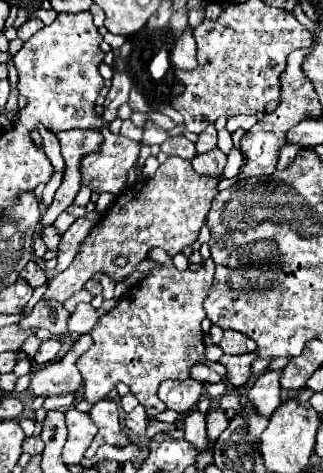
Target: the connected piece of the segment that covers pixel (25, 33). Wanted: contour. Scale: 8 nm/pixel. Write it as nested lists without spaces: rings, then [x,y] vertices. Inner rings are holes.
[[[38,18],[28,20],[26,24],[22,24],[22,26],[18,28],[18,38],[20,38],[20,40],[24,40],[24,42],[26,42],[26,40],[30,40],[30,38],[32,38],[32,36],[42,28],[42,26],[44,26],[44,22],[42,22],[42,20],[38,20]]]

